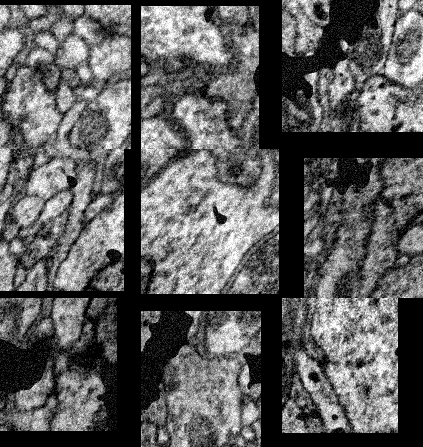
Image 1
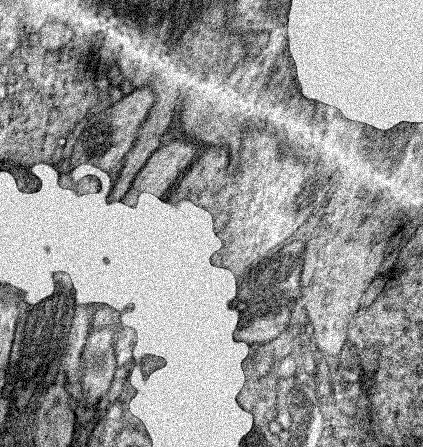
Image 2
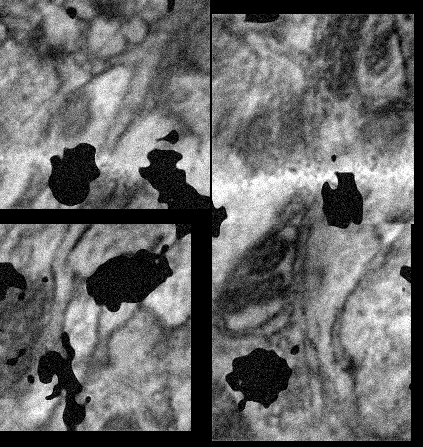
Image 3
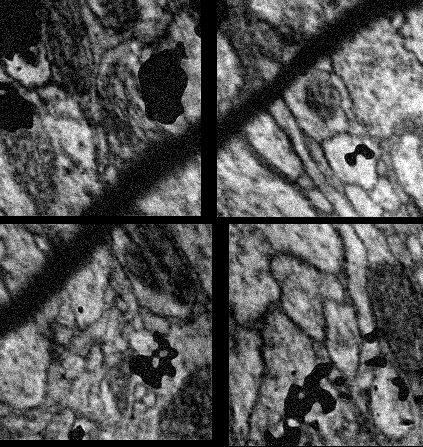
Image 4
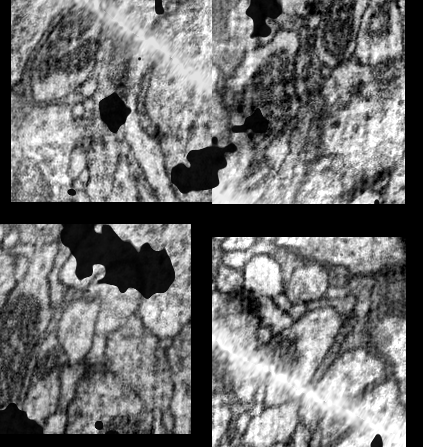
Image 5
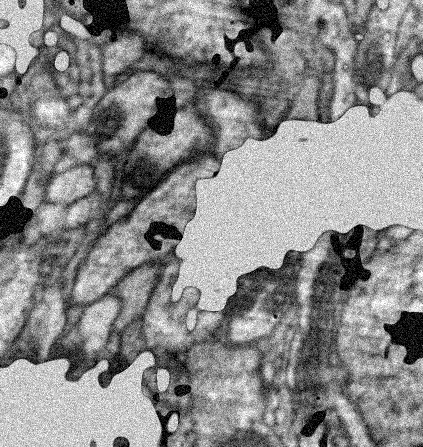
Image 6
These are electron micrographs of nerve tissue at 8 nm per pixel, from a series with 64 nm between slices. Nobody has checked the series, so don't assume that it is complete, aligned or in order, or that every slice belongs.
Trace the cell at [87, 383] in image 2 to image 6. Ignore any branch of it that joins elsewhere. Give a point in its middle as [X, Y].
[96, 323]

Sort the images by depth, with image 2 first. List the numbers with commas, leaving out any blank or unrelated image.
2, 4, 3, 5, 1, 6

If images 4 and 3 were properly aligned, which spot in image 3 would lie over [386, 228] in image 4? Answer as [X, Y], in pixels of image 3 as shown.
[33, 229]

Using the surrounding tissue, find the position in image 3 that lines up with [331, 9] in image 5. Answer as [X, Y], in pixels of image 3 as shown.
[335, 50]

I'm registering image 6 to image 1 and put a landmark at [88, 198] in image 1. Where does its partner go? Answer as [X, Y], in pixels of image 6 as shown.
[106, 206]

